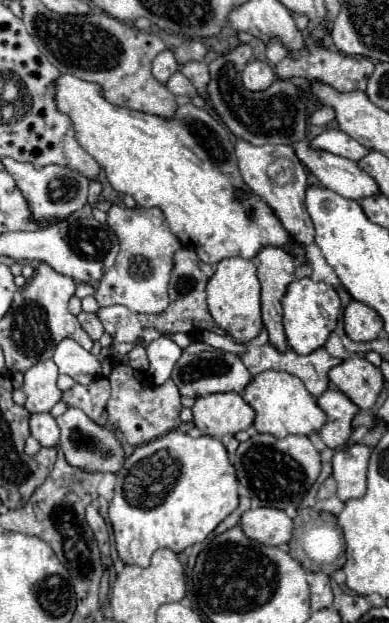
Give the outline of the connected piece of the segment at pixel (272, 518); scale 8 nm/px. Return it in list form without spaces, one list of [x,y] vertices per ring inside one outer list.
[[[255,508],[247,510],[241,516],[241,528],[247,538],[267,544],[267,546],[281,546],[289,542],[293,532],[291,518],[277,508]]]

